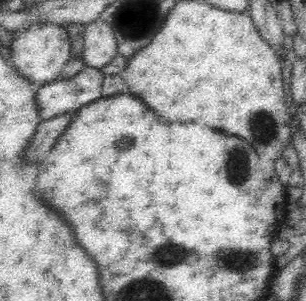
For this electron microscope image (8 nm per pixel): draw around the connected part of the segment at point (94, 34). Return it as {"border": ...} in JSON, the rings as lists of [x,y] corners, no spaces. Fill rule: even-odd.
{"border":[[[98,17],[83,25],[84,55],[81,57],[86,66],[102,68],[111,63],[118,53],[117,39],[111,26]]]}

